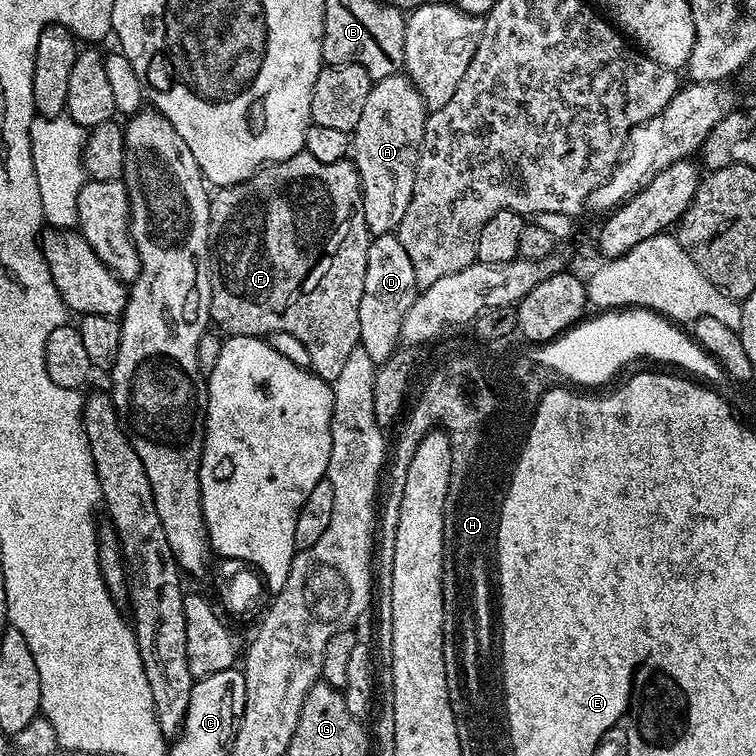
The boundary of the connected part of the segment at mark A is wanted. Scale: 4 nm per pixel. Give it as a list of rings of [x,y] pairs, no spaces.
[[[387,76],[373,83],[370,98],[366,98],[366,106],[362,110],[362,119],[350,136],[350,159],[360,175],[366,226],[373,237],[395,233],[402,222],[402,214],[406,214],[406,206],[410,206],[410,198],[414,194],[416,163],[420,157],[420,143],[424,137],[425,119],[424,100],[407,76]]]

